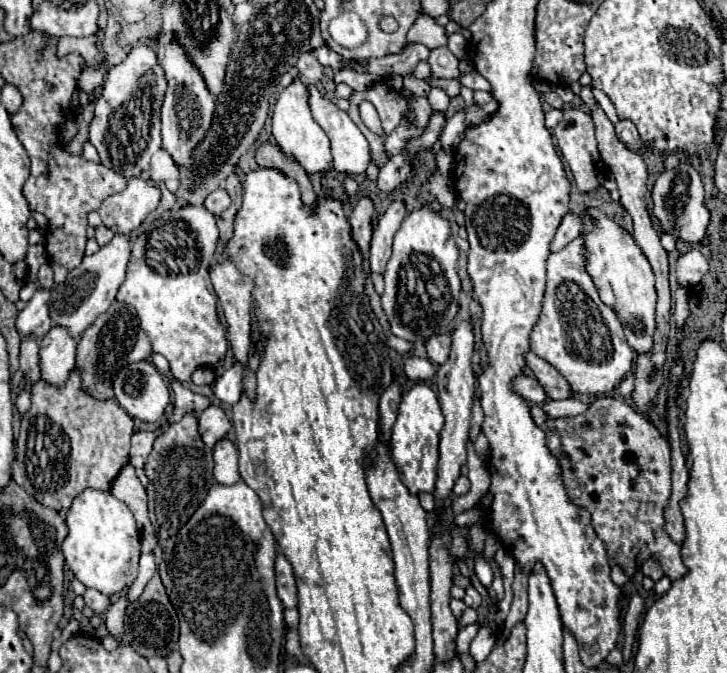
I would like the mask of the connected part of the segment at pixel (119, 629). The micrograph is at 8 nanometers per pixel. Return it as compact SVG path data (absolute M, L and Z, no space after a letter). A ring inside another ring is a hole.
M121 595L105 613L105 627L109 631L109 635L113 635L119 645L123 643L121 637L123 637L123 617L125 617L125 607L127 607L127 599L125 595Z

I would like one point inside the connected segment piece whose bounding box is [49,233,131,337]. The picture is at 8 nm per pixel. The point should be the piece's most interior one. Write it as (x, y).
(89, 289)

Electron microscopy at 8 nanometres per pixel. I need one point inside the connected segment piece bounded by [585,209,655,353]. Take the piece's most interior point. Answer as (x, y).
(624, 279)

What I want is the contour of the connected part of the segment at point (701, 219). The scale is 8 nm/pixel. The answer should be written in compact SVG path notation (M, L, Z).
M681 163L671 171L663 171L655 181L651 197L653 197L653 217L659 223L661 233L671 235L677 245L699 243L703 239L709 223L709 209L703 203L701 177L689 163Z

